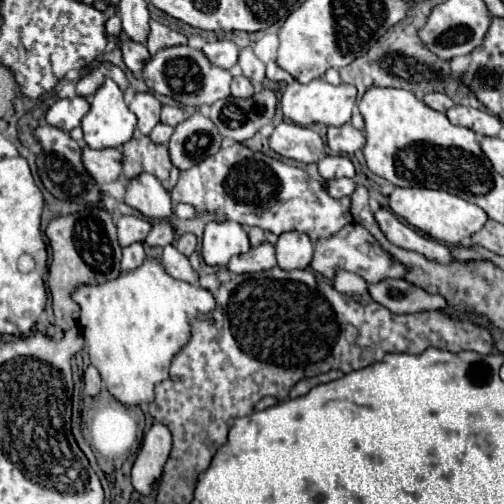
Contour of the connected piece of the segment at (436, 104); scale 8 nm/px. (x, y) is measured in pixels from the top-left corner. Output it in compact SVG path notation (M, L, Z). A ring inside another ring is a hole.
M438 92L426 94L426 96L422 98L422 102L424 102L426 106L430 106L432 110L438 110L438 112L446 112L446 110L448 110L448 96L438 94Z

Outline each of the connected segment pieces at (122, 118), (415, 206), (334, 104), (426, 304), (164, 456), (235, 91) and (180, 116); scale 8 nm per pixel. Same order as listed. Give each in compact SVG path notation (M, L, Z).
M108 78L94 94L90 112L82 120L82 130L84 142L90 148L118 148L132 138L136 116L128 110L114 80Z
M394 188L390 194L390 208L396 216L404 218L408 224L416 226L418 230L426 232L438 242L444 242L448 246L458 246L464 238L470 238L482 226L486 224L488 216L482 208L448 194L444 190L428 190L428 188Z
M294 80L286 86L282 100L280 100L284 118L288 118L300 126L310 126L316 122L326 124L326 126L342 126L342 124L350 122L354 104L356 104L356 88L354 86L350 86L350 84L332 86L324 80L312 80L310 84L300 84Z
M382 280L380 284L372 284L370 296L394 314L414 314L446 308L446 300L442 296L432 296L422 288L408 284L406 280Z
M154 424L142 442L142 448L136 456L134 468L132 468L132 486L138 494L150 496L154 490L154 484L162 478L164 464L168 460L172 448L172 436L164 424Z
M244 76L234 78L234 82L232 82L232 96L234 98L252 98L254 96L254 88L252 88L250 80L244 78Z
M162 106L162 124L178 126L184 120L184 112L178 106Z

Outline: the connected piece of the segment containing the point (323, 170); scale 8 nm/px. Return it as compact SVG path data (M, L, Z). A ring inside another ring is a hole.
M324 156L318 162L318 172L324 180L332 180L332 178L354 178L354 164L350 162L348 156Z

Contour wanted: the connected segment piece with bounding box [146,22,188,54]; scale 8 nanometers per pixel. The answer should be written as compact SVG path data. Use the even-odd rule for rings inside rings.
M150 22L150 36L146 42L146 48L150 50L150 54L156 54L162 48L170 48L170 46L180 46L186 44L188 38L180 32L172 32L170 28L166 28L160 22Z

